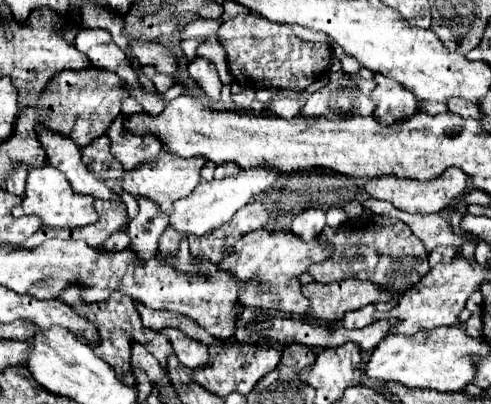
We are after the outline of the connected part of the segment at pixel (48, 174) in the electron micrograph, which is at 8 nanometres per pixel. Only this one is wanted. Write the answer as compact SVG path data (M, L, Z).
M52 166L44 168L32 168L26 180L26 194L22 200L22 212L24 214L34 214L42 218L46 226L58 226L58 228L80 228L86 224L94 224L98 220L98 214L94 210L94 198L88 194L78 194L72 192L72 186L60 174L60 170Z

